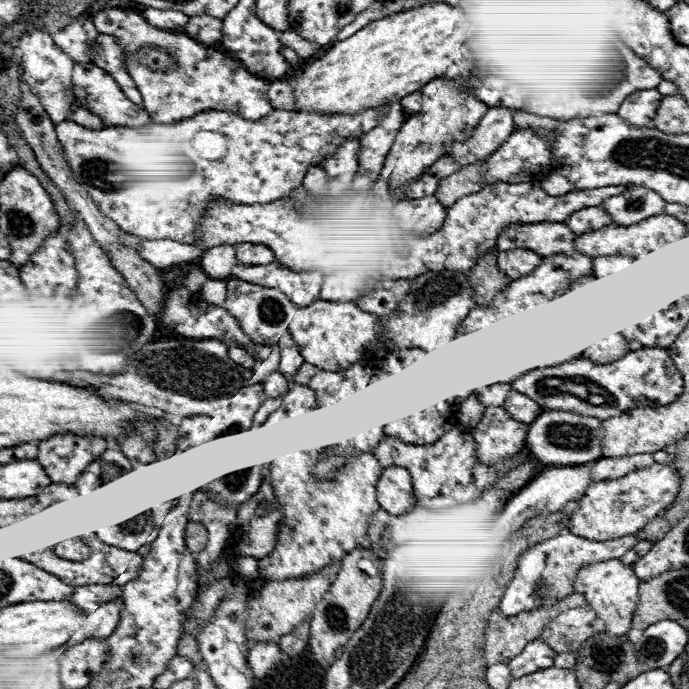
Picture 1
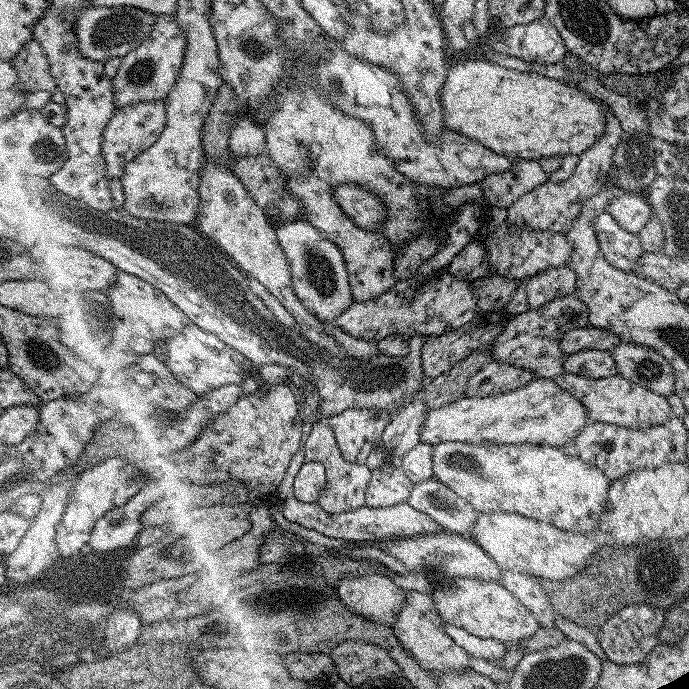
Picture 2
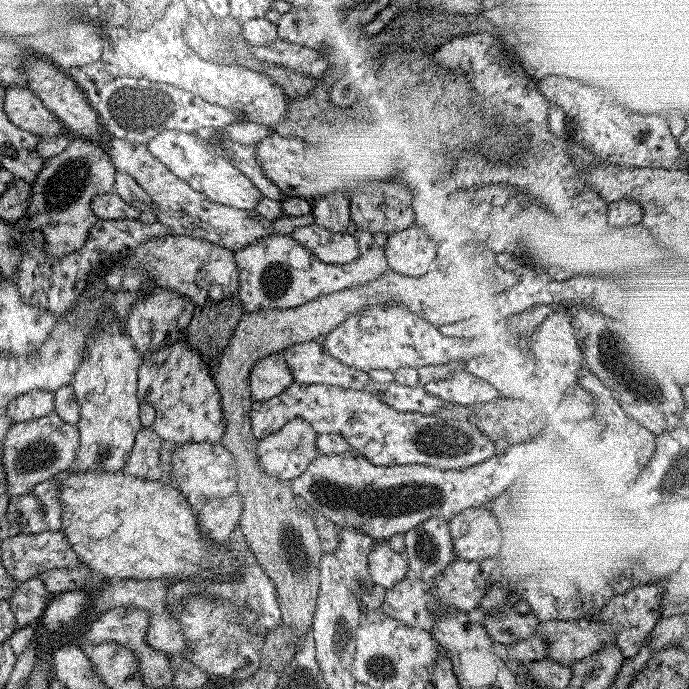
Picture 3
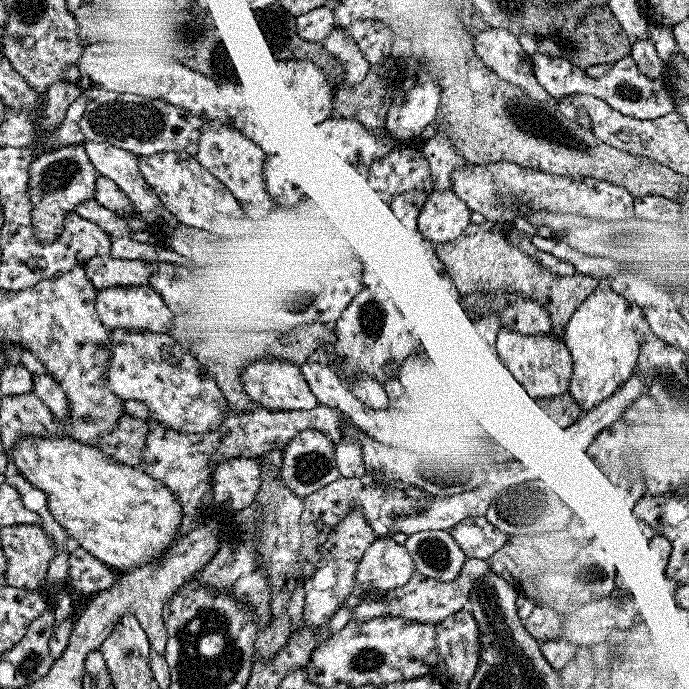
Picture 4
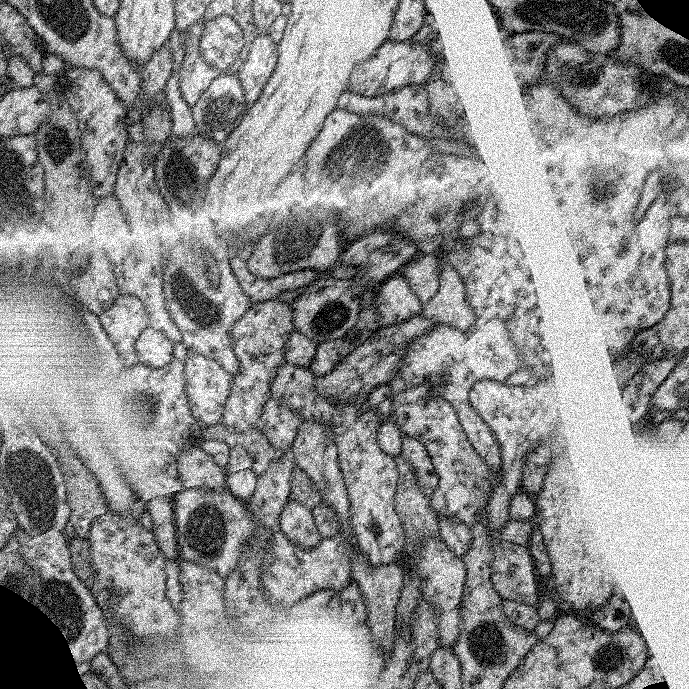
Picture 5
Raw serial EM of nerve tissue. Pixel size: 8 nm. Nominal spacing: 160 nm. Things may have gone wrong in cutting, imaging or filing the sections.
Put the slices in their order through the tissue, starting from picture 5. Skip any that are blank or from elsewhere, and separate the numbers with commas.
5, 1, 2, 4, 3

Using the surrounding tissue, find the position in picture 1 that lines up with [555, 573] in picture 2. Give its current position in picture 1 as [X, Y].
[663, 432]

